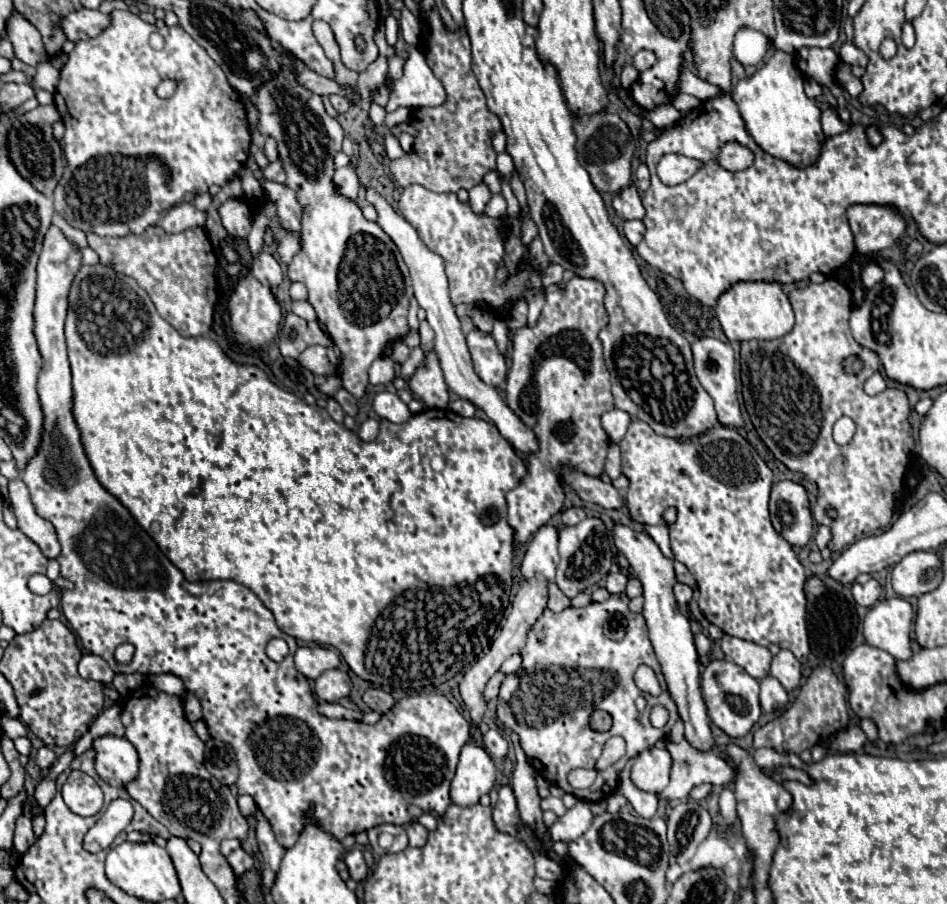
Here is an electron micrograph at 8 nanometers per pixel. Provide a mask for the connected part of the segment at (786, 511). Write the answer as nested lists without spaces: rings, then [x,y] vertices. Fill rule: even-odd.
[[[781,480],[771,490],[769,512],[773,528],[791,544],[805,546],[813,532],[807,492],[801,484]]]

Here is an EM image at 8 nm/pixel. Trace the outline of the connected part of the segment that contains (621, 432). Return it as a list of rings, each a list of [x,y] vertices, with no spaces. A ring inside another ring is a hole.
[[[613,408],[611,412],[605,412],[601,416],[601,426],[607,432],[607,436],[611,438],[611,442],[615,442],[615,444],[619,444],[619,440],[625,436],[629,422],[631,422],[629,414],[623,410],[617,410],[617,408]]]

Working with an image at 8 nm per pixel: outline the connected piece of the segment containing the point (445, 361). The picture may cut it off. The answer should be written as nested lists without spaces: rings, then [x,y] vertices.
[[[367,188],[367,200],[377,208],[377,224],[391,236],[391,240],[397,244],[409,272],[411,272],[411,280],[413,280],[413,290],[415,290],[415,298],[419,302],[419,306],[427,312],[427,322],[435,332],[435,352],[439,356],[443,374],[445,374],[445,382],[447,386],[459,396],[465,398],[469,402],[473,402],[477,408],[481,408],[499,428],[501,436],[507,438],[519,452],[523,454],[531,454],[537,450],[537,440],[533,436],[533,432],[529,428],[525,428],[525,424],[513,414],[513,410],[505,404],[505,400],[497,394],[495,388],[487,386],[475,372],[473,372],[473,364],[471,364],[471,356],[465,344],[465,336],[461,330],[461,322],[453,310],[453,304],[449,300],[449,290],[447,290],[447,276],[445,276],[445,266],[443,266],[443,258],[439,254],[433,254],[431,250],[425,248],[425,244],[419,240],[415,228],[401,216],[397,214],[373,188]]]

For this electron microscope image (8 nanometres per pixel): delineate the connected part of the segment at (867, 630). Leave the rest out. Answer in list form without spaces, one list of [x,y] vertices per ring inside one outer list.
[[[903,598],[879,600],[869,608],[863,634],[867,644],[889,652],[899,660],[907,660],[911,656],[911,624],[915,620],[913,606]]]

